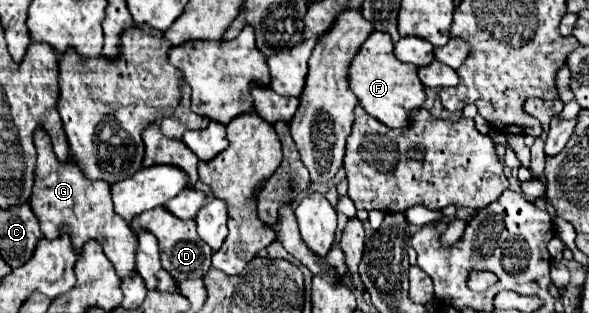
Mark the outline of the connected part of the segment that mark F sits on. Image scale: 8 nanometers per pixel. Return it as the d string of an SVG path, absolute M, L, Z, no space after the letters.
M372 32L352 60L350 88L362 102L364 110L390 128L408 128L412 110L420 108L426 100L424 86L418 78L418 68L396 60L392 40L386 32Z

